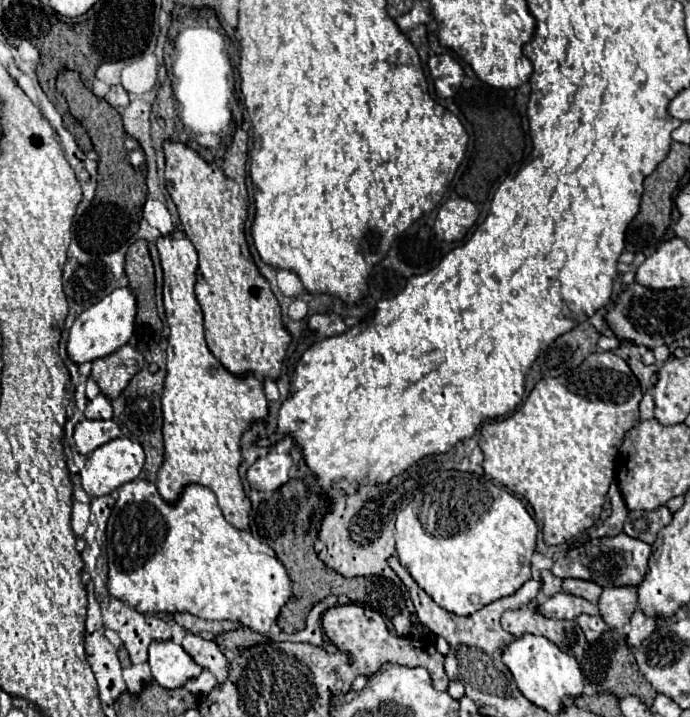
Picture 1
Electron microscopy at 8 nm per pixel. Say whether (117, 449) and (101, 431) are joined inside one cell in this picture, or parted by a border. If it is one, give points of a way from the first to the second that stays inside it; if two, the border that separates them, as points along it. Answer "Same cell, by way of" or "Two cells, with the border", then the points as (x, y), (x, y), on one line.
Two cells, with the border (88, 457), (96, 448), (116, 438), (123, 437)

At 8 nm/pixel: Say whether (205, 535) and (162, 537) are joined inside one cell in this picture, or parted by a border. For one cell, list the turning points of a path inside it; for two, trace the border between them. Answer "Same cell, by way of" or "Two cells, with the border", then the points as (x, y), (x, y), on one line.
Same cell, by way of (206, 540), (198, 564), (162, 546)

